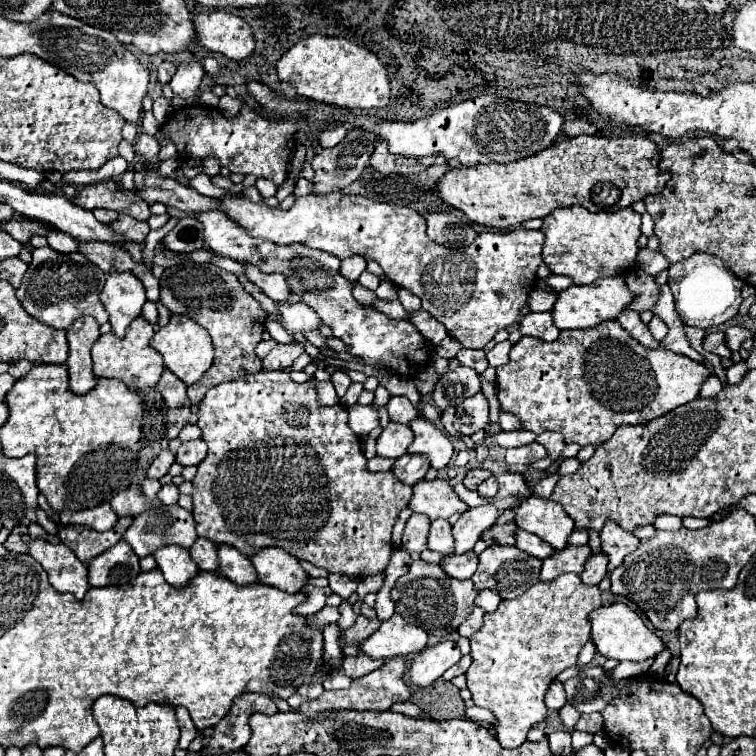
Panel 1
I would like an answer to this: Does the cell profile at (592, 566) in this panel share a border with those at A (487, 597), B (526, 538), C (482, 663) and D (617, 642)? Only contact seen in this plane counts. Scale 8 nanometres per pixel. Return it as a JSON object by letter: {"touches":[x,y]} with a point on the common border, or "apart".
{"A":"apart","B":"apart","C":{"touches":[585,583]},"D":"apart"}

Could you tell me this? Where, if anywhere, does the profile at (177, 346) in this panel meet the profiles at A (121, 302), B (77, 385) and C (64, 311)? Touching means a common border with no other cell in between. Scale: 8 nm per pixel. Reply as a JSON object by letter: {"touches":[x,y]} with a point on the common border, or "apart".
{"A":"apart","B":"apart","C":"apart"}

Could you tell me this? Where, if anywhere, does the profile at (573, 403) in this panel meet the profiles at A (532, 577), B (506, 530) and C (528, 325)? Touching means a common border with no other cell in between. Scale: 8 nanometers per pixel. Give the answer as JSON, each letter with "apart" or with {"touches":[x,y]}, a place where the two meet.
{"A":"apart","B":"apart","C":{"touches":[542,339]}}

